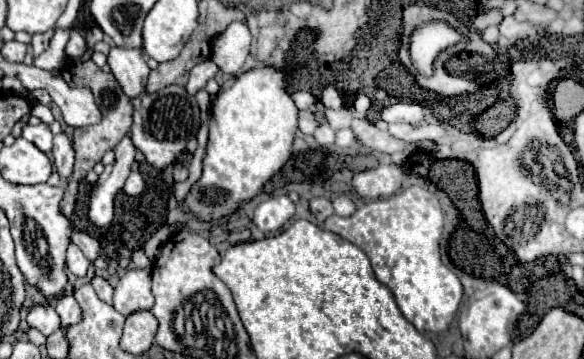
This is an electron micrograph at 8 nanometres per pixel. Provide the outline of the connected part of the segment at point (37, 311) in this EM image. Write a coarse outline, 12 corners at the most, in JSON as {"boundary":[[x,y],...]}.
{"boundary":[[35,306],[27,322],[43,336],[61,328],[53,306]]}

